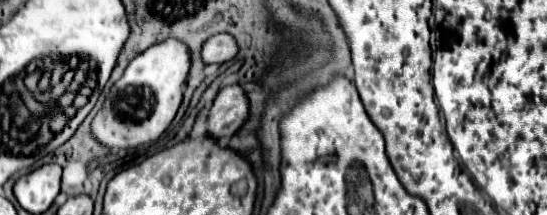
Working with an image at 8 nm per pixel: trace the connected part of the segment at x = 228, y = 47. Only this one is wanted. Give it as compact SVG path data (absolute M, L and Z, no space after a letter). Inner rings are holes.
M221 33L221 35L213 35L213 37L209 37L209 41L205 41L205 45L201 47L201 61L205 65L225 63L225 61L233 59L235 53L237 53L235 39L227 33Z

